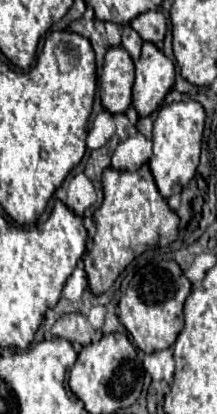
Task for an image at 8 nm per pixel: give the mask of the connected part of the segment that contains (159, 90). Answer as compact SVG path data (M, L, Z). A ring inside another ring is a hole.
M144 42L142 56L136 62L134 106L140 116L158 110L166 94L174 86L174 64L154 44Z

